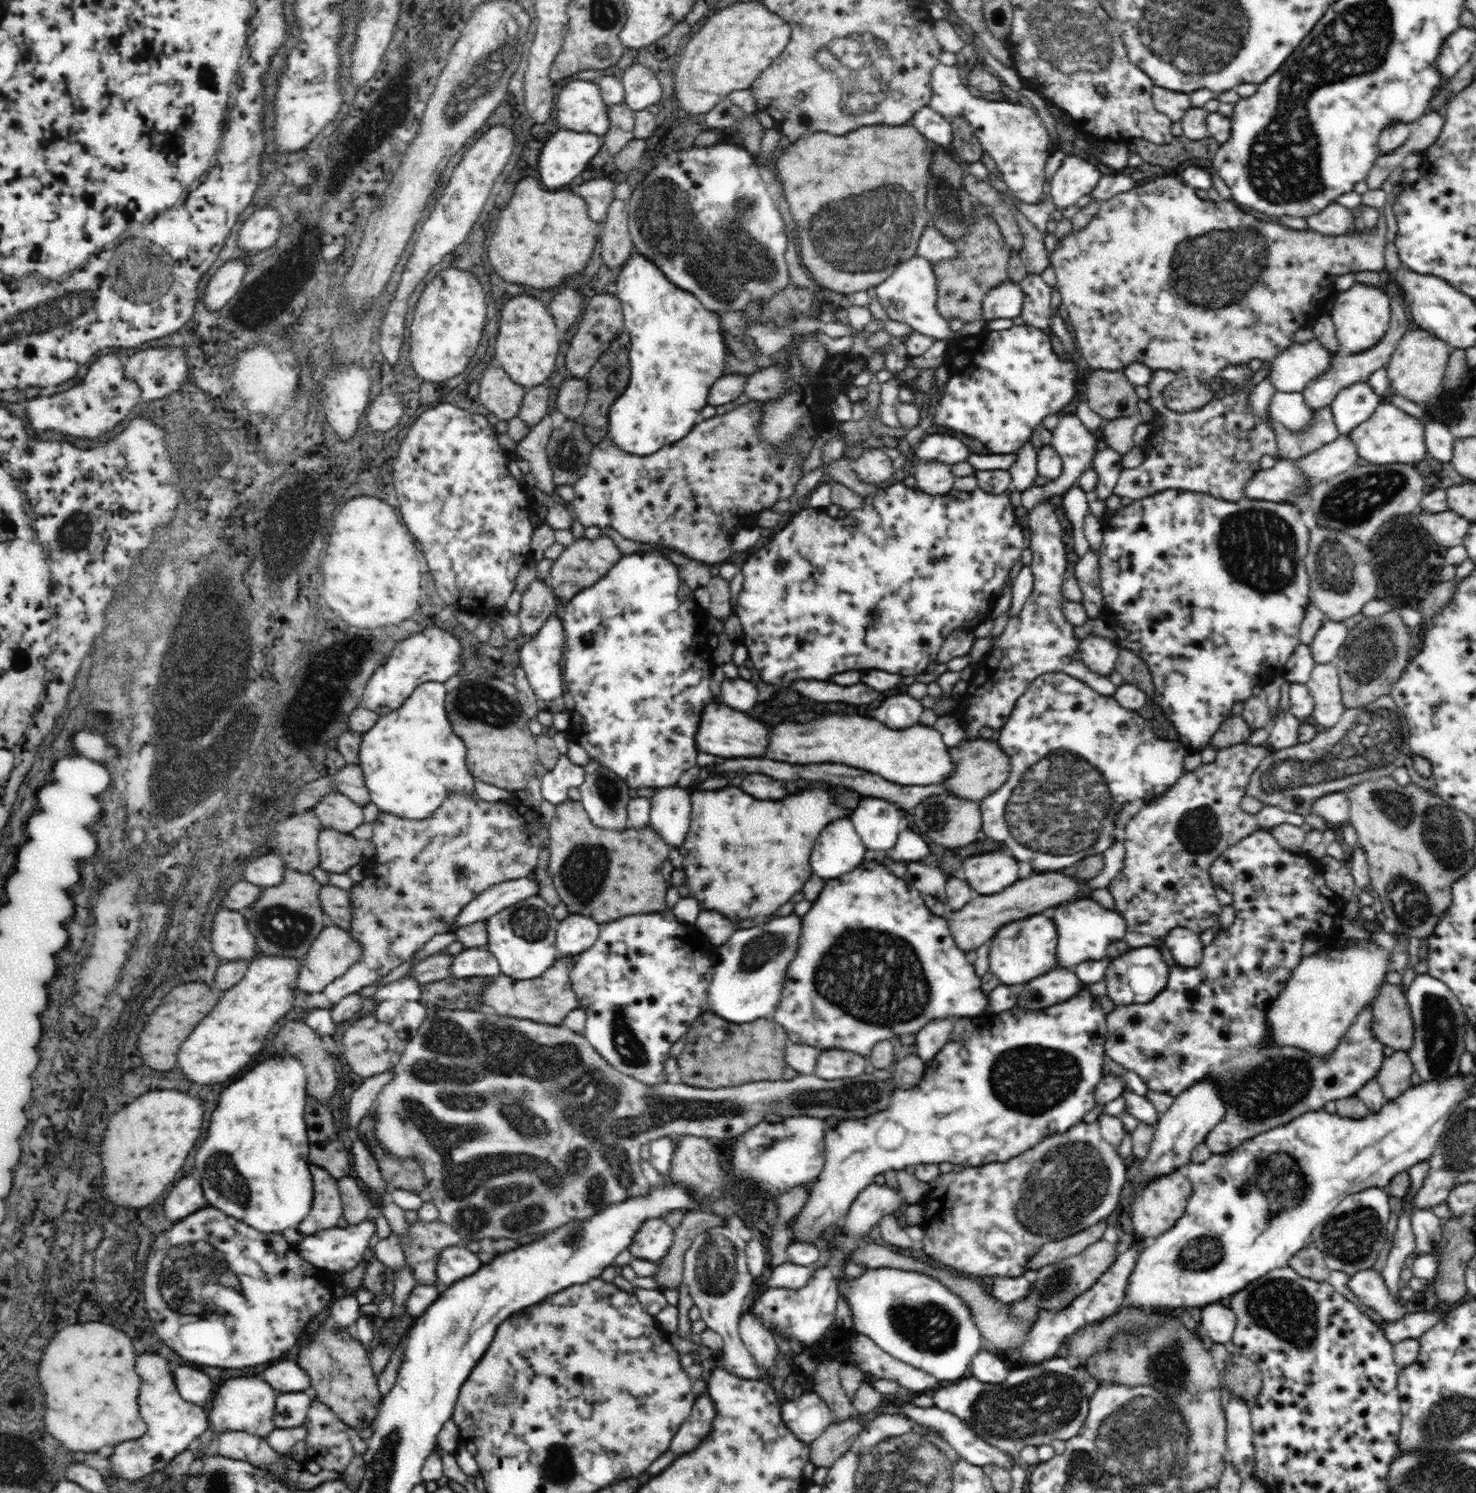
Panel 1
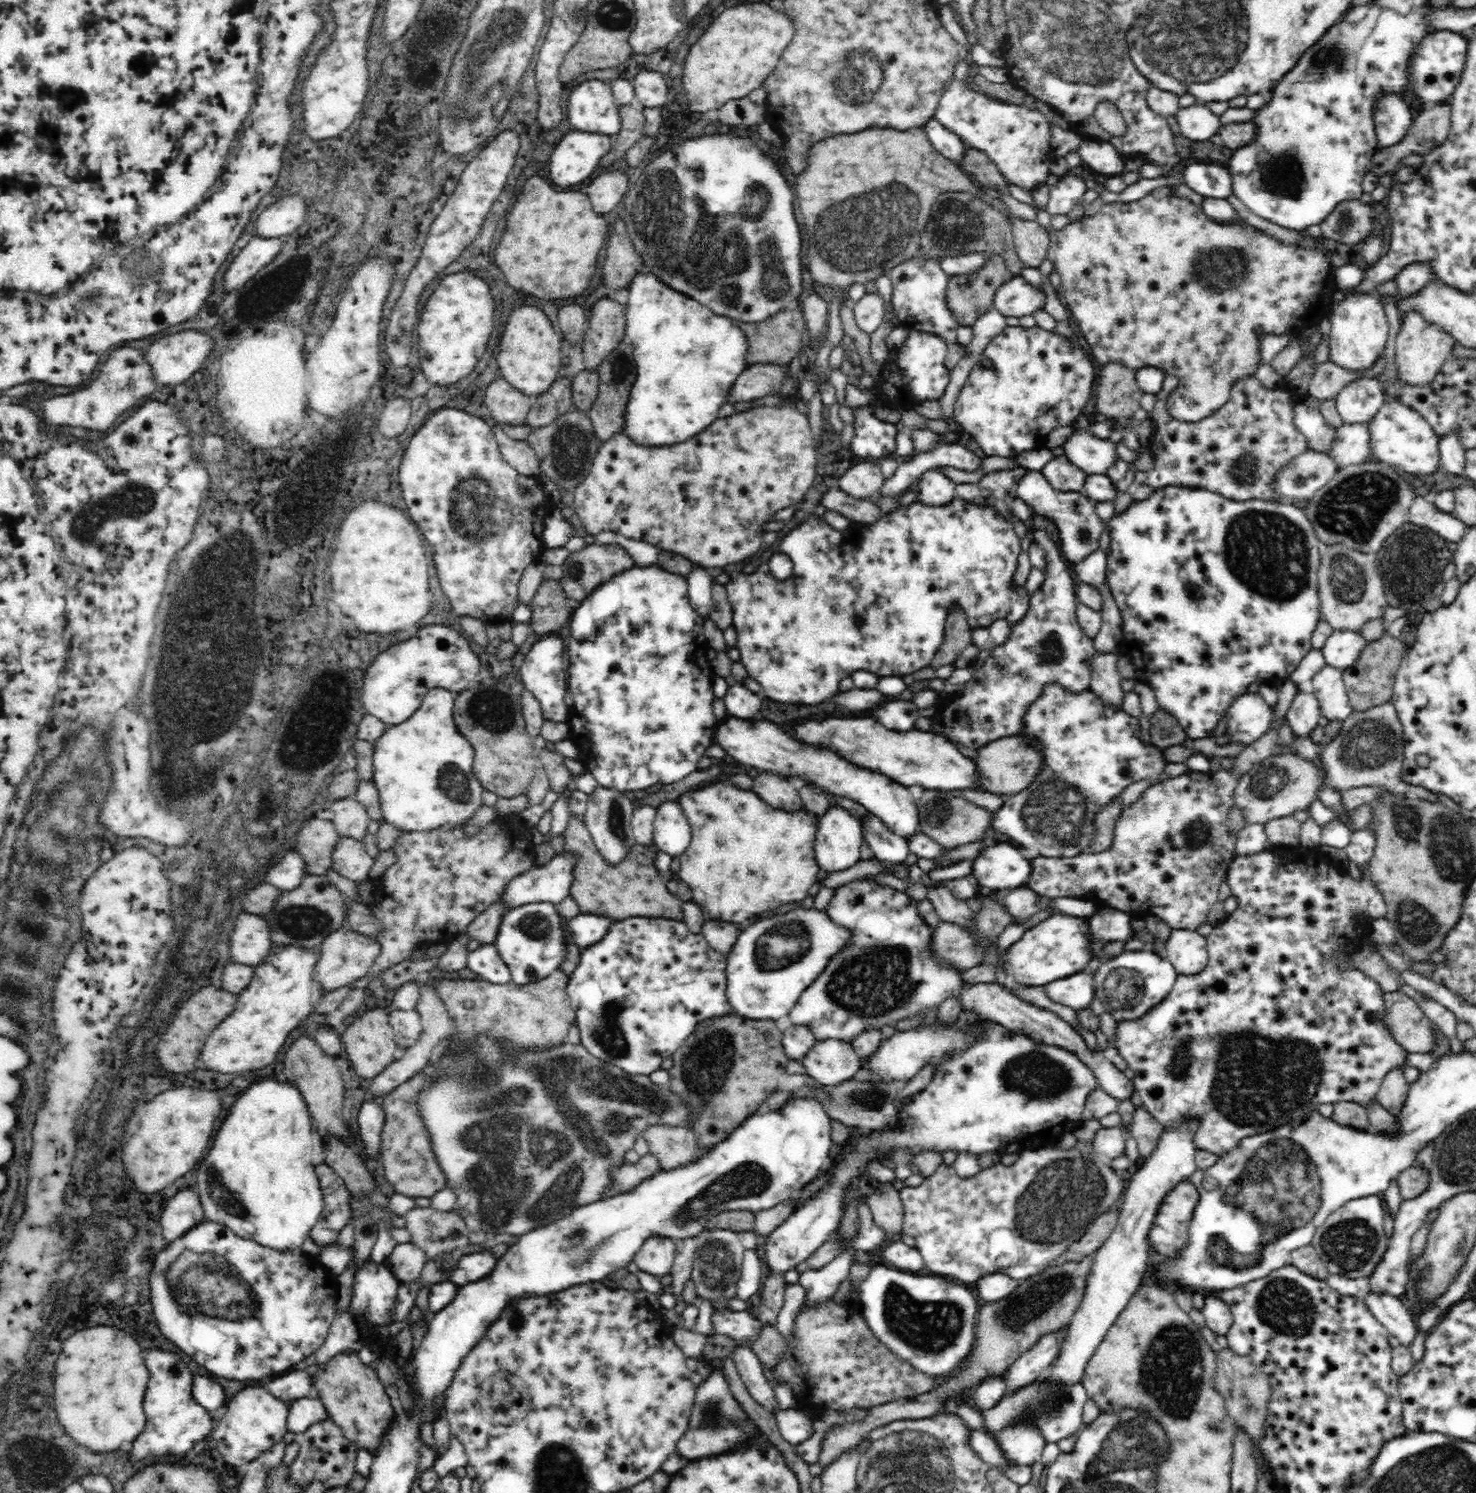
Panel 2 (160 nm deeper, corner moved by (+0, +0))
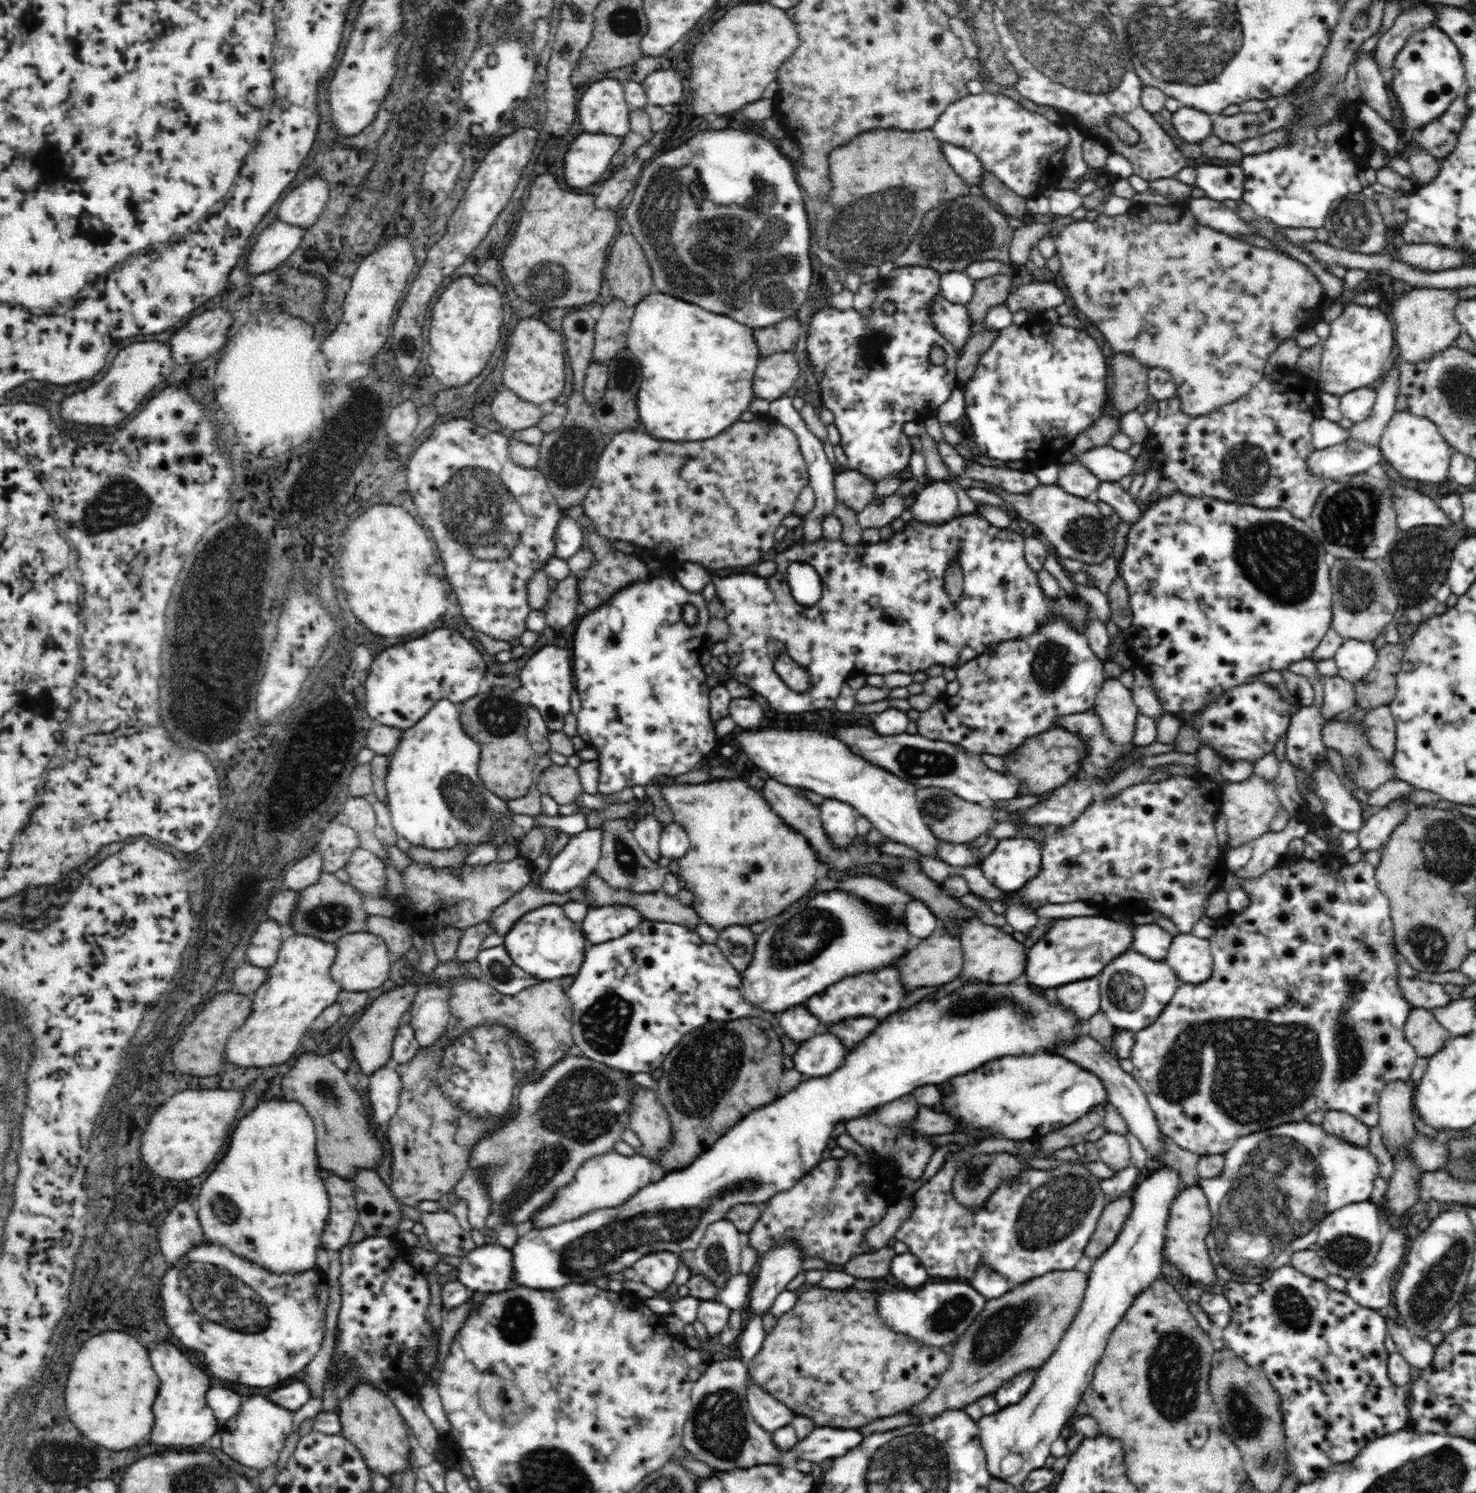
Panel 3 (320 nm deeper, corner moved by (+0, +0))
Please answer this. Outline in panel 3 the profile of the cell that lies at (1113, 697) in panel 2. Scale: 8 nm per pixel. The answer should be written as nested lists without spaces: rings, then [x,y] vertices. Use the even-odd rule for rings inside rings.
[[[1105,679],[1095,698],[1093,709],[1113,744],[1134,746],[1136,720],[1140,713],[1132,698],[1131,689],[1122,685],[1119,679]]]

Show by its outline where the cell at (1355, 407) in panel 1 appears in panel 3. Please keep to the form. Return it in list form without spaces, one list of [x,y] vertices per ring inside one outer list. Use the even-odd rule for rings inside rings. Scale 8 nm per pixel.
[[[1375,387],[1359,388],[1340,397],[1340,410],[1345,424],[1362,422],[1371,415],[1376,398],[1375,391]]]

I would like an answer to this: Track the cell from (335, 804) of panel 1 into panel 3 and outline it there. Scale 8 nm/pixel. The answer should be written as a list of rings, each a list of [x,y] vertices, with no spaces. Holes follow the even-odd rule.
[[[349,797],[343,804],[344,816],[348,816],[348,825],[360,836],[361,847],[377,854],[386,856],[386,849],[375,833],[377,818],[370,797]]]

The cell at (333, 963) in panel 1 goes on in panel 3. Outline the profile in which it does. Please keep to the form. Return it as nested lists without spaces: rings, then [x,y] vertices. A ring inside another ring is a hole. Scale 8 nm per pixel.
[[[364,930],[342,936],[335,942],[335,945],[337,946],[336,960],[329,969],[331,977],[341,986],[342,990],[368,992],[386,984],[395,959],[381,936]]]

